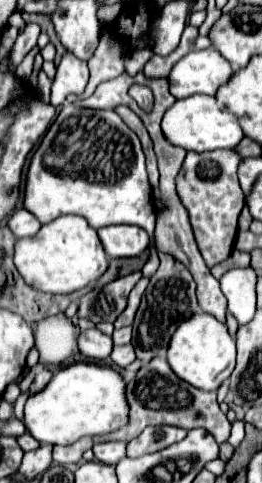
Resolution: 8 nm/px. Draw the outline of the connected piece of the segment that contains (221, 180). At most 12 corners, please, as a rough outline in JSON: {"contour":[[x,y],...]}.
{"contour":[[232,149],[188,153],[176,191],[208,267],[232,253],[244,193]]}

